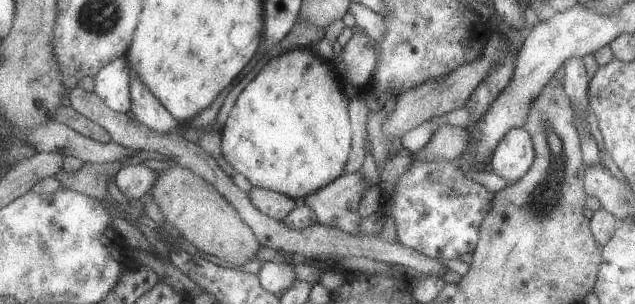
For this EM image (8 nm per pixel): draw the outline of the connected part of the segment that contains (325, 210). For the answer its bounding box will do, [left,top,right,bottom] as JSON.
[303,172,369,235]

